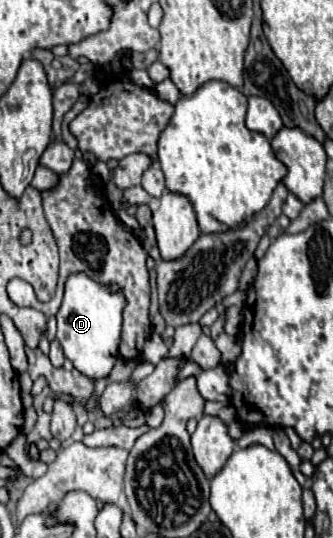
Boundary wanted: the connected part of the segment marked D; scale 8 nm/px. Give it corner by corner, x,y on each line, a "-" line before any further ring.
84,271
68,275
64,285
64,299
56,313
58,341
64,355
74,363
74,369
78,369
90,381
106,379
120,357
118,347
124,307
126,299
122,291
112,291
110,285
96,283
90,275
84,275

